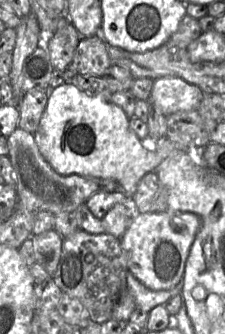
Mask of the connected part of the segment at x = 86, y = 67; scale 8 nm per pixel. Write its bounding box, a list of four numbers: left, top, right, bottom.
[70,36,112,77]

